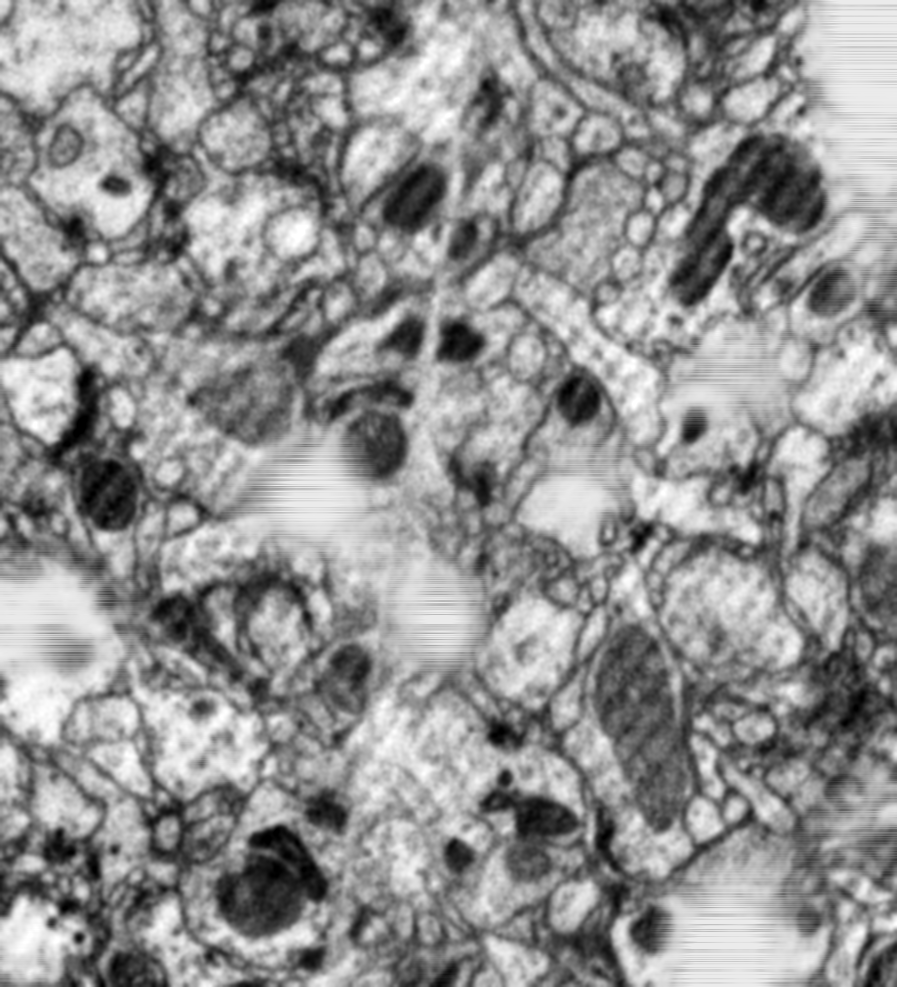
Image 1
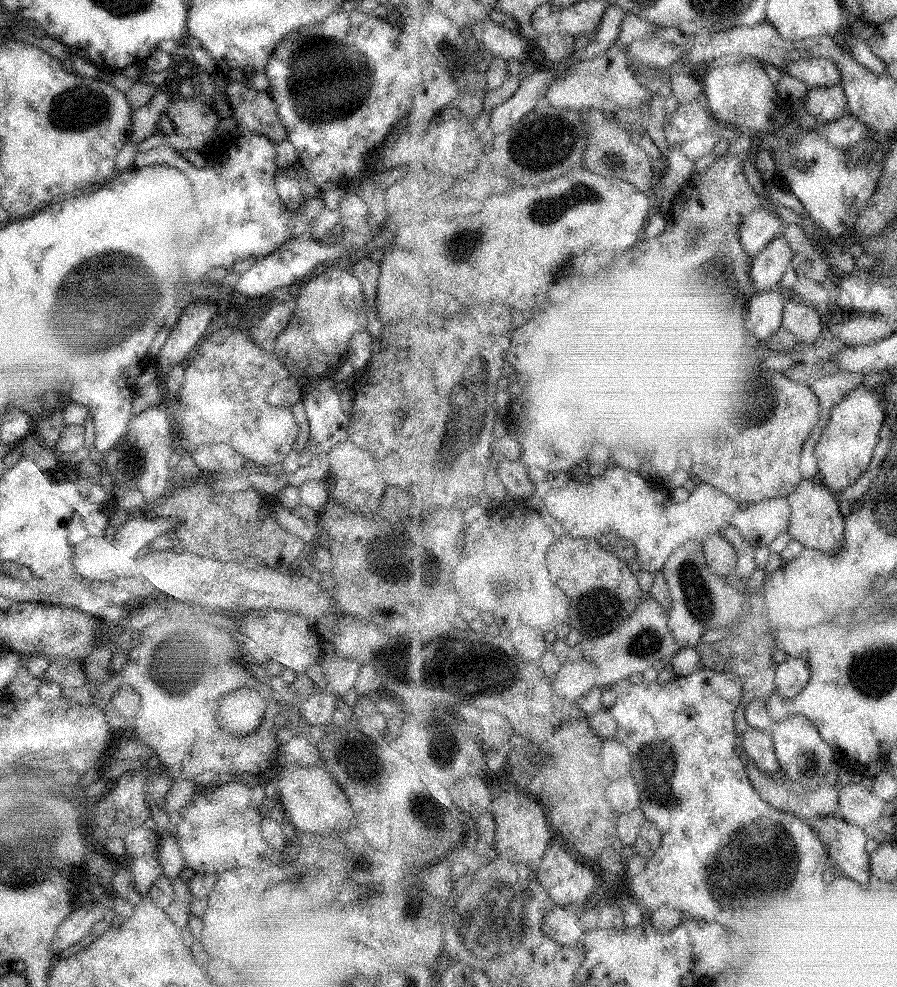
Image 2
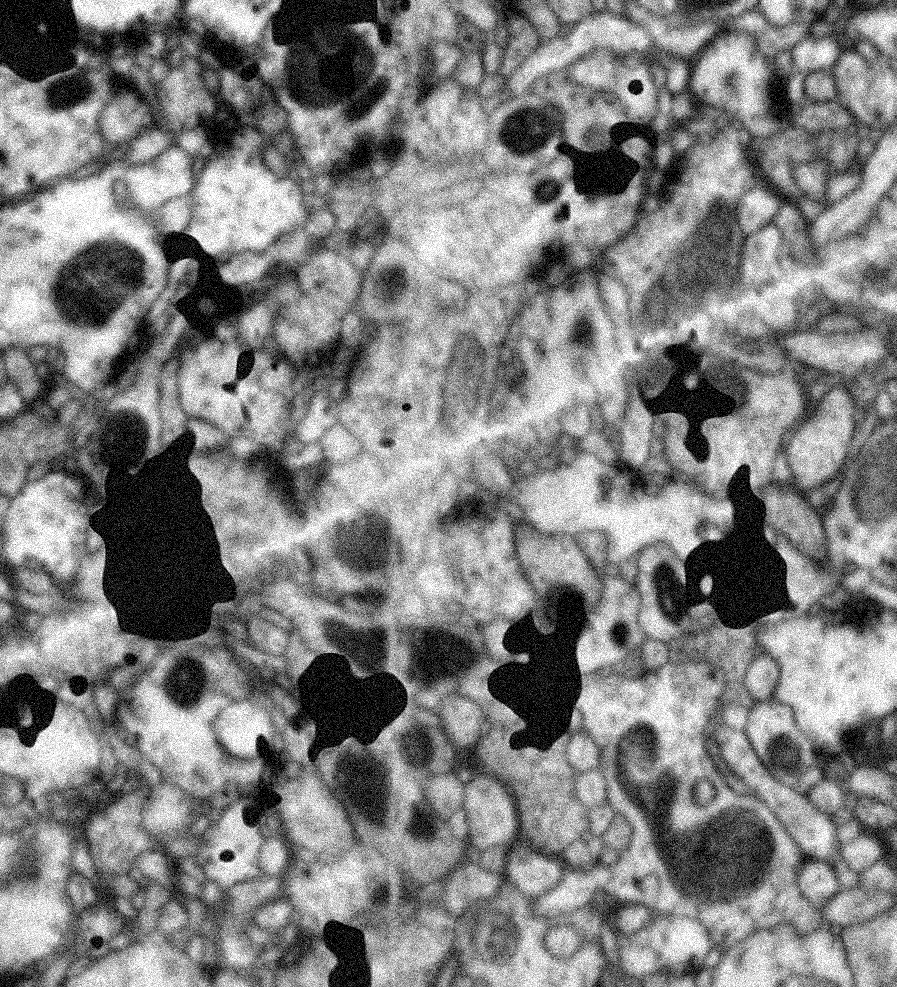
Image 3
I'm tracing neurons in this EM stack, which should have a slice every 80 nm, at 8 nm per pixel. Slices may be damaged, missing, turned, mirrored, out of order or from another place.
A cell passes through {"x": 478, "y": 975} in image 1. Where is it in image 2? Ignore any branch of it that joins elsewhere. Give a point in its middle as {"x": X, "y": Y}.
{"x": 582, "y": 20}

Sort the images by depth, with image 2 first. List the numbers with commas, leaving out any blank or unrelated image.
2, 3, 1

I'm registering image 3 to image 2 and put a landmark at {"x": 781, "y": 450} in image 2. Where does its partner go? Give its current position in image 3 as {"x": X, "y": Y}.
{"x": 757, "y": 442}

